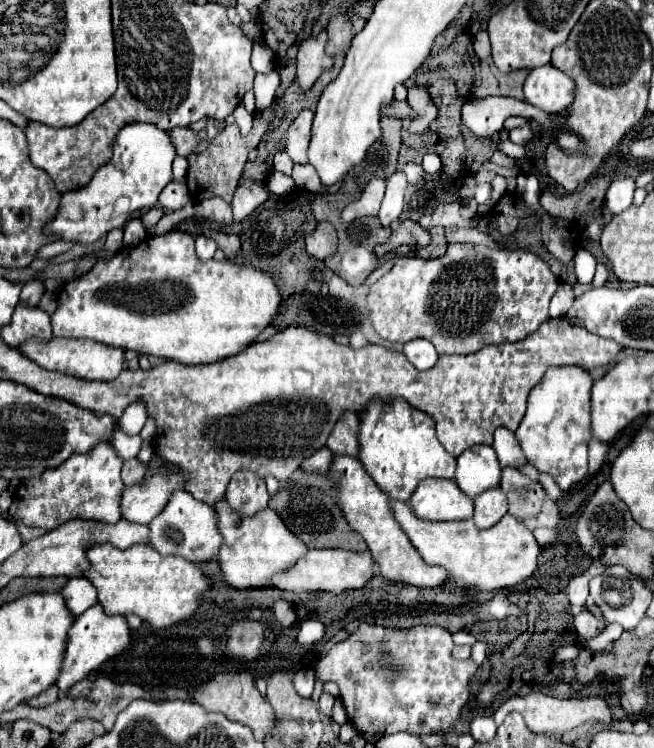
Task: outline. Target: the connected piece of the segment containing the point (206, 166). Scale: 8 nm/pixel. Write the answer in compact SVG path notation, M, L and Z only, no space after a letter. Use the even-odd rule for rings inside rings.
M262 110L262 112L256 112L254 114L254 128L248 136L242 136L240 134L240 128L236 124L232 126L224 126L218 136L214 140L210 140L208 148L204 152L198 152L198 154L192 154L188 156L188 174L186 174L186 184L188 184L188 190L190 190L190 198L194 202L202 202L202 200L208 200L208 198L222 198L224 202L232 202L232 194L238 186L238 180L240 180L240 174L244 170L244 164L248 162L248 152L254 150L268 126L272 118L272 110Z

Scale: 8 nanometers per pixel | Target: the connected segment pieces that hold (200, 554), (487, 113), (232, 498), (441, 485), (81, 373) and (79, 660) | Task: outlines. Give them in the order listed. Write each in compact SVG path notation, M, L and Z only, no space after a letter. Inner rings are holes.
M176 490L164 512L150 522L150 546L160 550L160 554L176 554L198 564L218 558L222 534L218 530L214 506L192 498L186 490Z
M490 96L490 98L474 98L466 100L462 106L462 124L474 132L476 136L492 136L502 130L502 124L510 116L524 116L534 118L540 126L550 128L550 116L534 108L532 104L516 98L504 96Z
M238 472L232 476L226 490L226 502L236 514L254 516L268 506L268 500L270 496L262 478L252 472Z
M426 478L408 500L414 514L424 520L470 520L472 498L468 498L454 480Z
M52 338L48 342L42 340L28 340L24 346L20 346L20 352L24 352L32 362L46 370L70 374L76 378L88 378L88 380L102 380L108 382L126 368L124 366L124 350L122 348L112 348L102 342L92 342L92 340L76 340L76 338Z
M100 604L88 608L84 614L76 616L70 632L68 632L68 648L66 648L66 658L62 672L58 676L58 688L62 692L68 692L76 680L86 678L90 672L100 668L106 660L124 654L130 646L130 626L124 616L108 616L104 614L104 608Z

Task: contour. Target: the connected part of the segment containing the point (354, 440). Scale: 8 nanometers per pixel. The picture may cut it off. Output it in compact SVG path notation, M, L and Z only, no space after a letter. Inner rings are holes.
M346 414L332 430L326 446L340 456L360 456L360 444L358 444L358 432L360 432L360 418L356 414Z

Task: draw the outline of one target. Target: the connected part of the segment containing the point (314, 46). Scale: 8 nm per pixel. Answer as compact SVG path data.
M326 32L318 34L316 38L308 38L300 44L298 58L296 58L296 76L300 88L306 92L318 80L318 76L332 68L332 58L324 52L326 46Z

